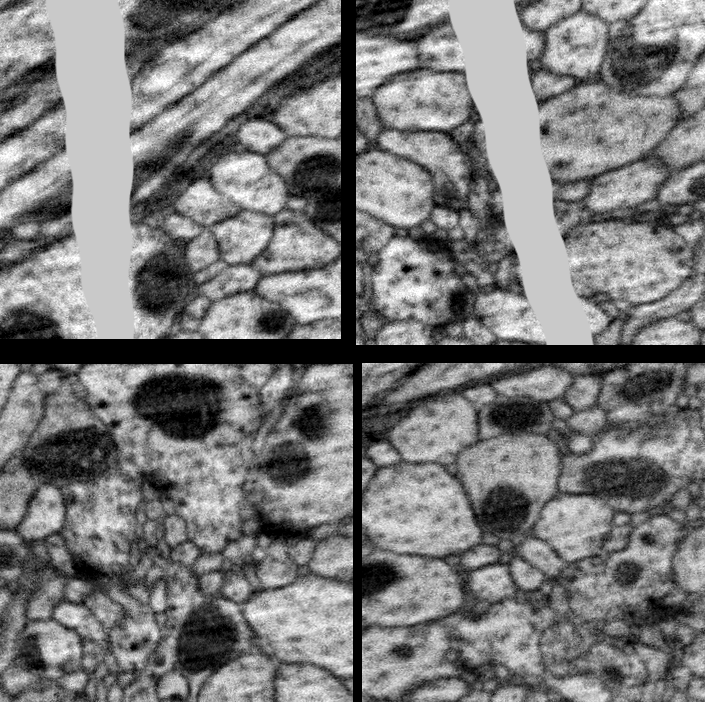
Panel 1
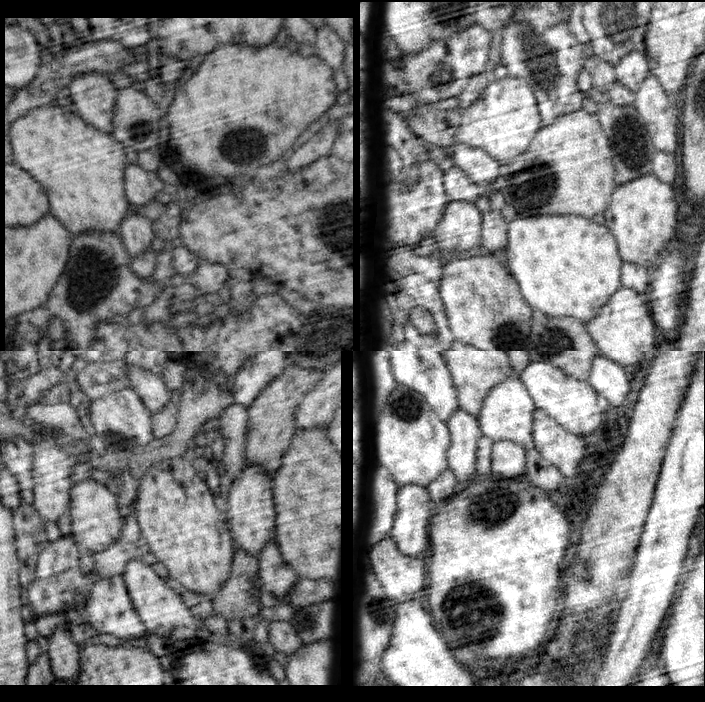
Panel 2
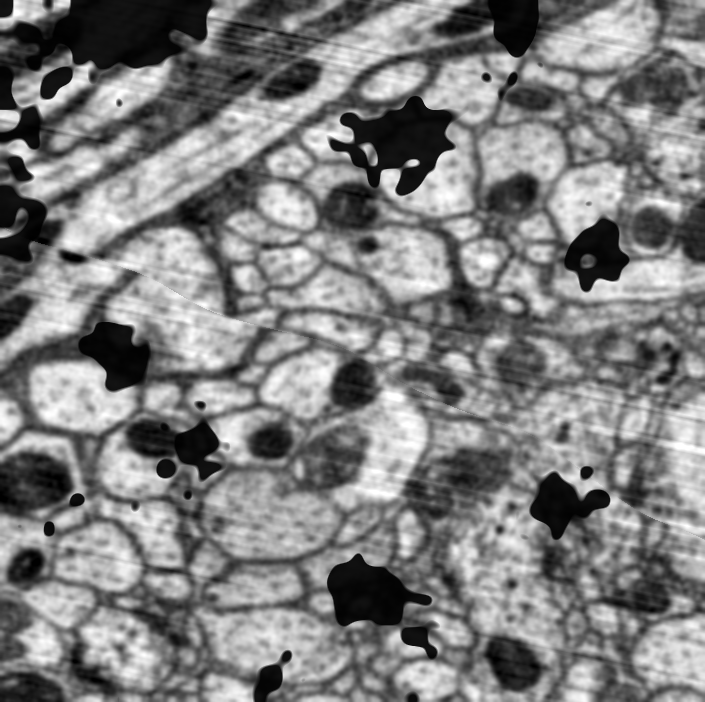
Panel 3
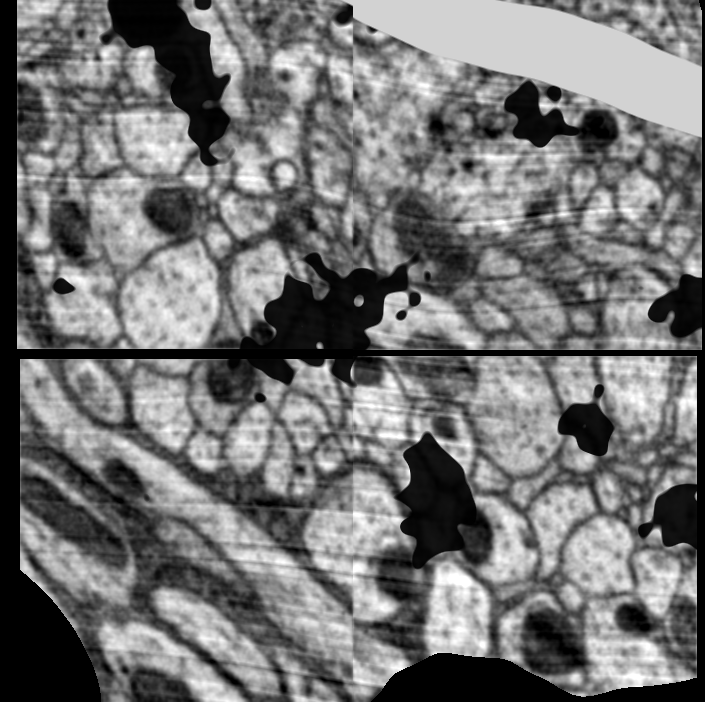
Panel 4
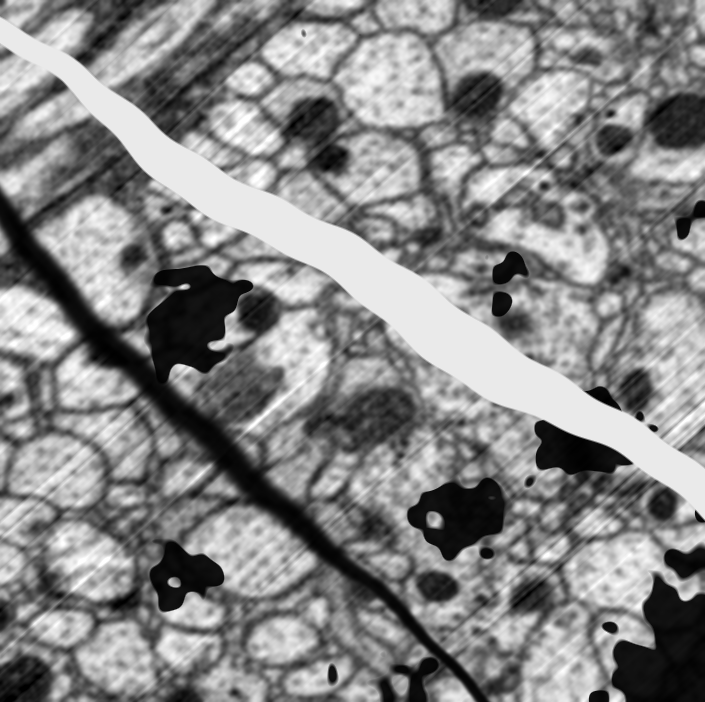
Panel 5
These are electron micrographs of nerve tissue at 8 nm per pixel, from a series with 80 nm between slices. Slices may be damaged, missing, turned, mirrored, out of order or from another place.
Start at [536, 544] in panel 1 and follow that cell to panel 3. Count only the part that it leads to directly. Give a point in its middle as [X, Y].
[539, 227]

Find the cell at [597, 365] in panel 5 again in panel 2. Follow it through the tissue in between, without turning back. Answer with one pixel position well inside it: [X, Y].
[315, 144]

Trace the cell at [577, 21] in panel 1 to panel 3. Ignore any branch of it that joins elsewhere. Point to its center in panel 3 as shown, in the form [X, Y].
[258, 438]

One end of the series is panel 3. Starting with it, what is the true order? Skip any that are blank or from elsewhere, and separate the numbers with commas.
3, 4, 5, 2, 1

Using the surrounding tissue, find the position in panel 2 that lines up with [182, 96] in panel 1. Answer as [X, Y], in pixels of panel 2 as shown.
[672, 442]

